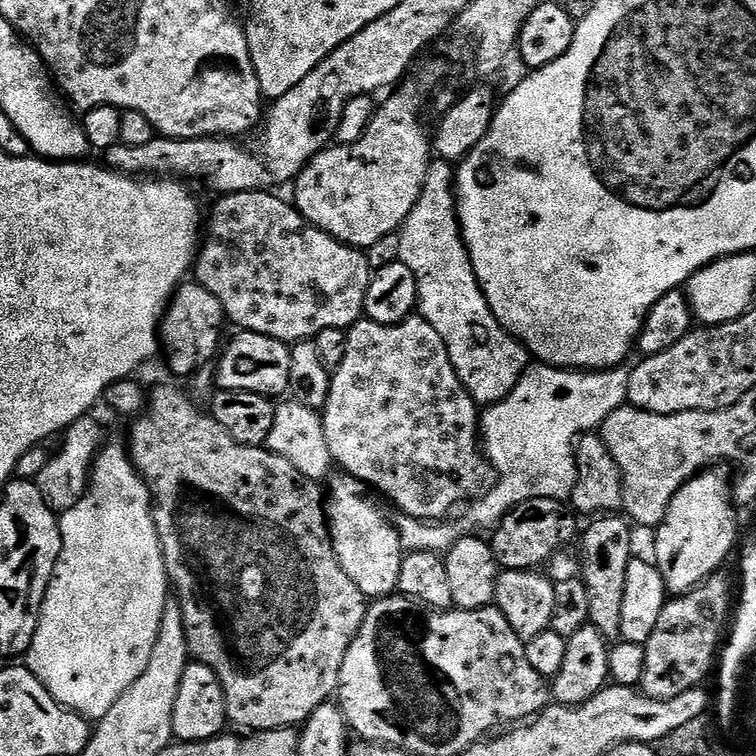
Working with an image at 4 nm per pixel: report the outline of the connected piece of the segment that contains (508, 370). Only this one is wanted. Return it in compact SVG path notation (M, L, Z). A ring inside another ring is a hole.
M440 159L440 168L432 174L432 180L426 178L428 192L422 190L420 201L410 210L406 222L401 226L399 263L410 266L414 278L418 282L418 312L424 317L438 334L442 334L442 342L446 342L446 350L450 354L450 362L454 362L454 370L458 378L462 378L462 386L474 397L477 405L491 406L505 400L518 386L522 374L530 367L530 353L516 337L511 336L494 318L490 306L480 289L478 278L474 274L474 266L470 262L468 248L460 234L460 222L456 210L456 190L448 192L448 172L453 169L449 161Z

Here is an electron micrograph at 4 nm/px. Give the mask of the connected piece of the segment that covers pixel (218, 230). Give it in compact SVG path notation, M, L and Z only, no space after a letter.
M239 192L229 196L220 196L217 204L213 206L212 213L207 213L206 227L202 232L202 239L198 245L198 251L194 261L194 280L201 284L218 302L222 302L222 310L229 321L232 320L237 325L237 329L254 334L269 336L275 340L281 340L289 346L300 343L301 340L313 339L322 330L334 330L335 328L349 329L357 320L364 316L364 303L366 302L366 290L372 281L374 269L368 265L368 257L359 248L352 248L348 244L338 242L330 234L323 232L321 228L316 228L308 223L304 216L291 203L279 200L279 195L272 192Z

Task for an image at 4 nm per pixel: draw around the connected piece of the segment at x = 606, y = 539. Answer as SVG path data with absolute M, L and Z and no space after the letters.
M601 514L591 521L588 529L583 529L582 540L584 536L584 573L582 579L586 590L590 594L590 614L591 623L596 625L596 629L609 641L616 642L620 640L620 619L622 618L622 602L626 594L626 566L634 558L632 552L632 532L629 521L620 514Z

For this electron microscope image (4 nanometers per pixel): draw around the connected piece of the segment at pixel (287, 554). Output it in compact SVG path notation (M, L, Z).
M160 384L156 389L151 389L150 395L146 400L146 407L131 421L132 433L126 439L126 447L128 455L132 457L133 464L136 465L137 472L144 478L144 483L148 485L148 493L152 495L152 517L154 518L154 526L158 530L158 538L162 546L162 558L166 566L166 574L168 575L168 583L171 591L174 593L174 598L179 602L182 610L182 622L186 626L186 638L188 639L188 651L193 661L210 666L210 670L214 670L214 674L218 674L218 682L222 682L222 690L226 694L226 710L228 711L228 719L233 725L237 724L237 729L251 730L253 733L269 732L275 728L296 728L303 725L304 721L310 718L310 714L314 714L314 710L318 710L318 706L329 703L333 699L334 693L340 686L340 671L342 670L342 662L346 658L346 650L350 650L350 646L354 642L354 638L358 634L358 630L362 630L362 622L368 613L368 604L366 598L362 594L362 590L358 590L358 586L354 586L354 581L346 574L346 570L342 570L342 562L338 562L338 554L334 554L334 546L332 545L332 536L328 533L328 514L326 511L326 496L322 491L321 485L317 481L311 480L306 474L302 474L302 470L298 470L286 458L282 458L277 452L268 451L267 447L261 446L242 446L238 442L234 442L234 438L230 438L230 434L226 434L226 430L222 430L222 426L218 426L218 422L207 411L200 412L200 408L183 392L180 388L175 388L172 384Z

